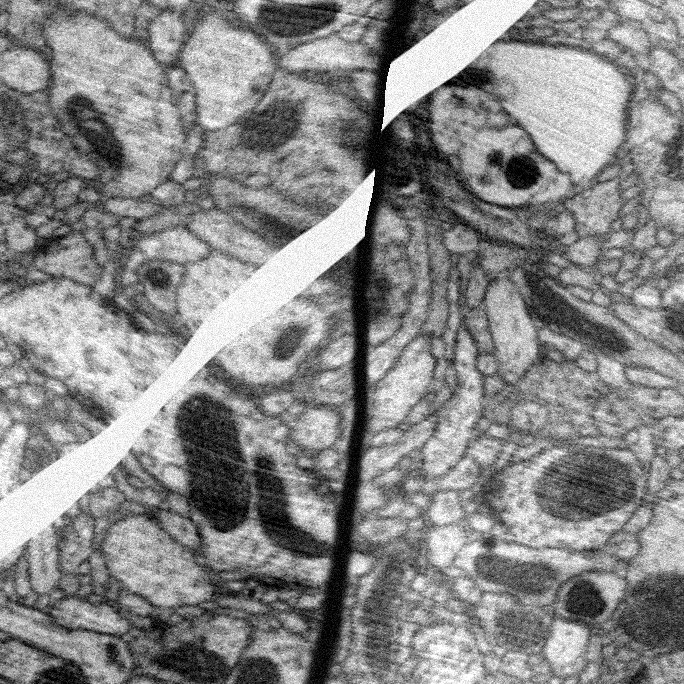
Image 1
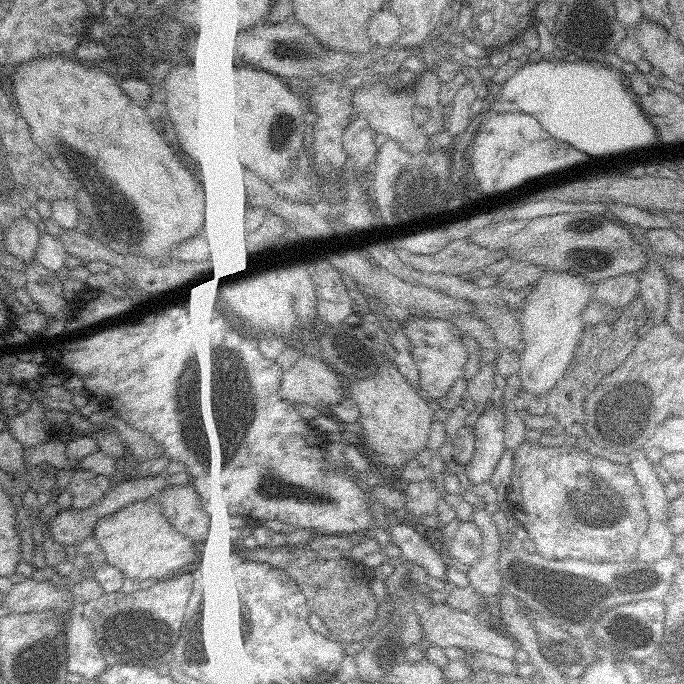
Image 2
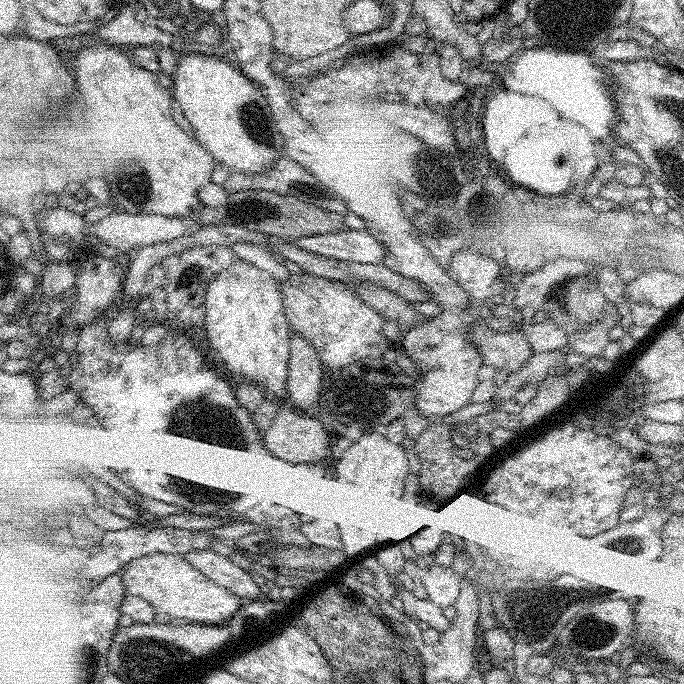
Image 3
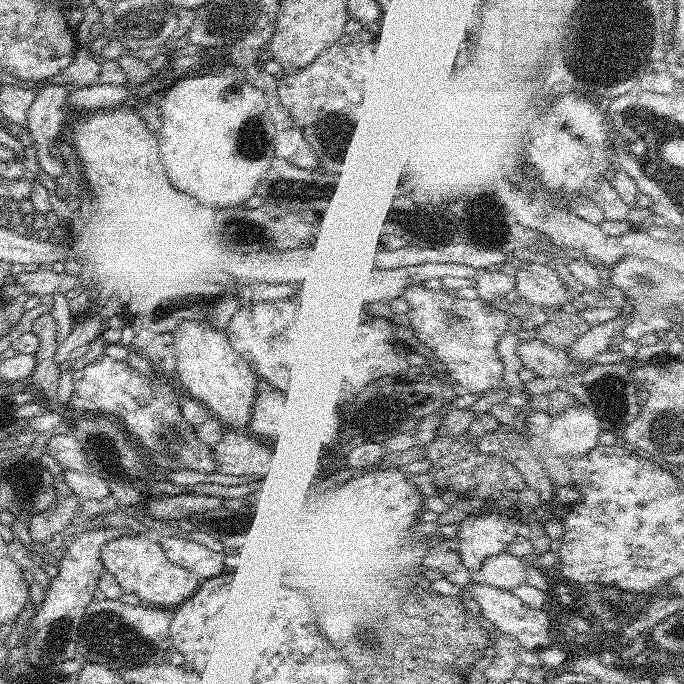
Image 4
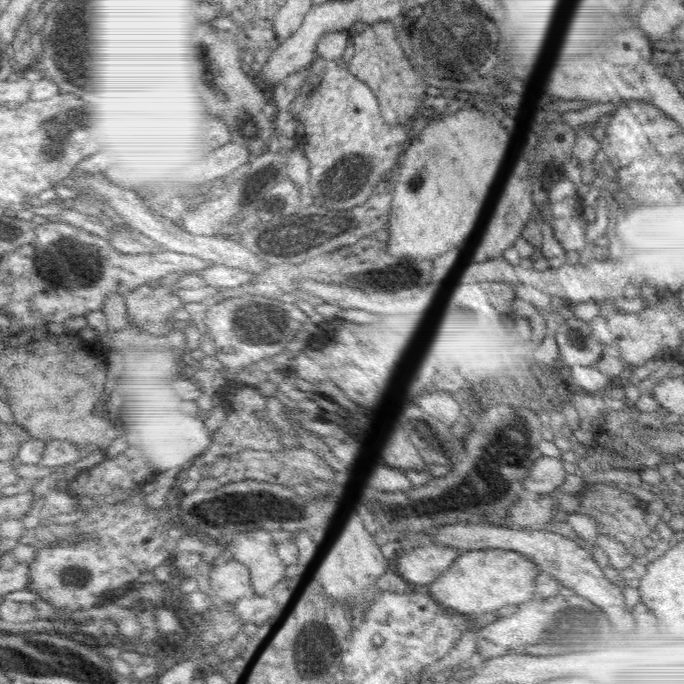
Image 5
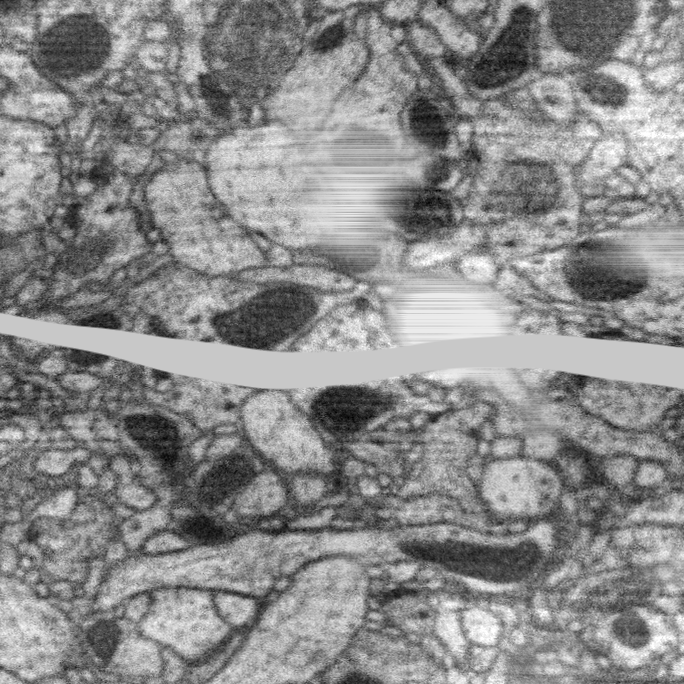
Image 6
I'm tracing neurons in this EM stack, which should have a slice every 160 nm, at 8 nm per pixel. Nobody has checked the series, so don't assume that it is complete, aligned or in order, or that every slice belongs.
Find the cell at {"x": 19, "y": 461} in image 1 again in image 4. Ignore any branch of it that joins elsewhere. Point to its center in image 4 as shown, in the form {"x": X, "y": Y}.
{"x": 17, "y": 370}

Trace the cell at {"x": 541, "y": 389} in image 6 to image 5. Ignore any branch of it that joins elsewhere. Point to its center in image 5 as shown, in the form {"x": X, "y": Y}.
{"x": 146, "y": 306}

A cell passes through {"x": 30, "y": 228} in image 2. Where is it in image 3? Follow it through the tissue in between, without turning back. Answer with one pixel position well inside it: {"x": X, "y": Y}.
{"x": 15, "y": 184}

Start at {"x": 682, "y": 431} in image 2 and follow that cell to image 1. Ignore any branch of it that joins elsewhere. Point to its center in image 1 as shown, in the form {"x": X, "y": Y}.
{"x": 678, "y": 433}

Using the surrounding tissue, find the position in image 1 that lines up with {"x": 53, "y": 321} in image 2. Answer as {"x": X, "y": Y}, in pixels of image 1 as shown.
{"x": 22, "y": 268}

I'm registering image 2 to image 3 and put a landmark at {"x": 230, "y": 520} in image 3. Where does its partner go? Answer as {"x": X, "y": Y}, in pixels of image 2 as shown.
{"x": 232, "y": 457}

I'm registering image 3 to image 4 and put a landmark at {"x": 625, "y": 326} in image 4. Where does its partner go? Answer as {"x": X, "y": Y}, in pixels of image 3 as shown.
{"x": 615, "y": 315}

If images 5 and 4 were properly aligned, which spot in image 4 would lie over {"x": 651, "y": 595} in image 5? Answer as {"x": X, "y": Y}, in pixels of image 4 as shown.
{"x": 33, "y": 600}

